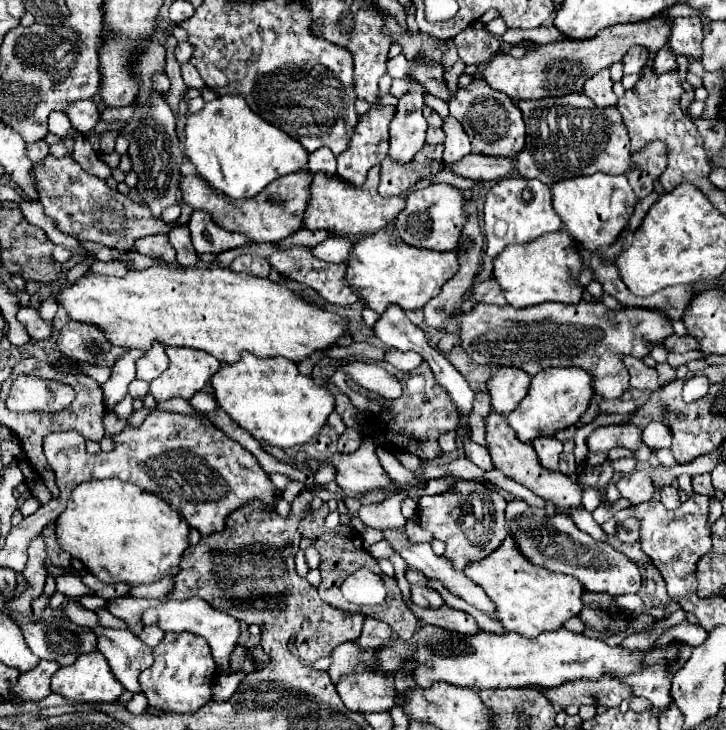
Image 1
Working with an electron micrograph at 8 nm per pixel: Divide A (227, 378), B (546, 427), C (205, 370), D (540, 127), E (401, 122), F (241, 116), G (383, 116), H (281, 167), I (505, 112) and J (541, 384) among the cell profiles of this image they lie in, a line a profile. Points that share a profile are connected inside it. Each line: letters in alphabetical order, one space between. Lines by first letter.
A
B J
C
D
E
F H
G
I

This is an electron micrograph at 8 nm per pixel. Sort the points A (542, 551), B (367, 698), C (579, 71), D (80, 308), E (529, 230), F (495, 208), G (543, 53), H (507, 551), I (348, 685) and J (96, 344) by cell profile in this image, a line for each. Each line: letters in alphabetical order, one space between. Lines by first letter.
A
B I
C G
D
E F
H
J

